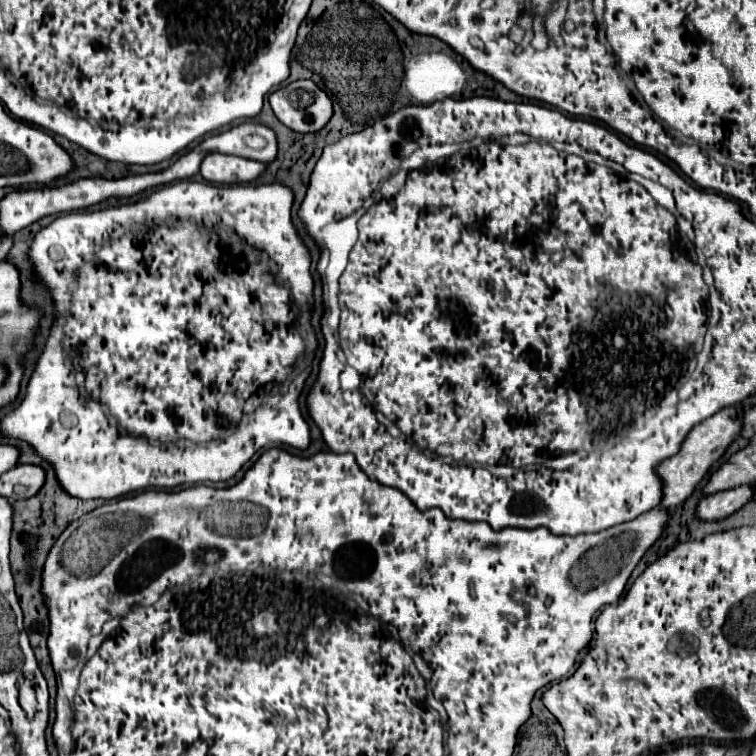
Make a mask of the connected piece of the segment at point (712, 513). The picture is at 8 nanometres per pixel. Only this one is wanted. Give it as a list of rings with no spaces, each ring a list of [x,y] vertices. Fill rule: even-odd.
[[[738,486],[732,490],[724,490],[724,492],[706,496],[700,500],[700,504],[696,508],[696,518],[704,520],[704,522],[722,520],[722,518],[734,514],[738,508],[742,508],[750,500],[752,492],[754,492],[752,486]]]

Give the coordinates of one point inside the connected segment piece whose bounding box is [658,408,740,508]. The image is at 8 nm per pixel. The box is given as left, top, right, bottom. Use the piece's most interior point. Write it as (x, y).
(681, 473)

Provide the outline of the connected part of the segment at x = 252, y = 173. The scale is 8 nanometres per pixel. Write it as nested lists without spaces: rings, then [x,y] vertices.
[[[206,154],[200,166],[200,174],[214,184],[240,184],[254,180],[264,170],[262,162],[228,156],[228,154]]]

